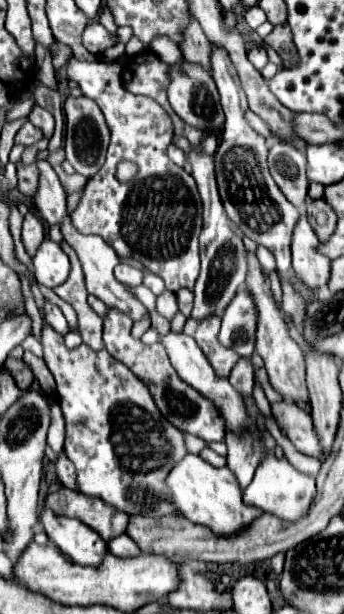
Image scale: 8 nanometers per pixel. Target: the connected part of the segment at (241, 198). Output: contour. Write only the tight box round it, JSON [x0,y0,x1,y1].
[212,46,308,328]

